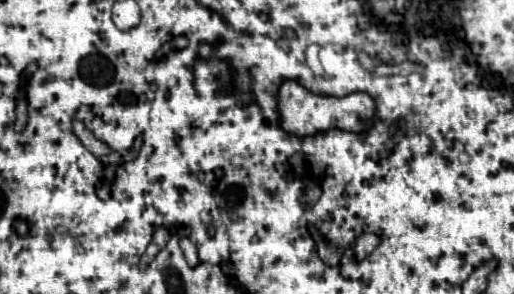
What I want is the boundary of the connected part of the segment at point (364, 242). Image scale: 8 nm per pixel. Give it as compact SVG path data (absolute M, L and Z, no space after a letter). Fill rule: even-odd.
M364 232L358 237L355 243L353 249L354 256L357 260L363 260L371 254L371 250L375 250L377 246L379 246L379 236L373 234L373 232Z

